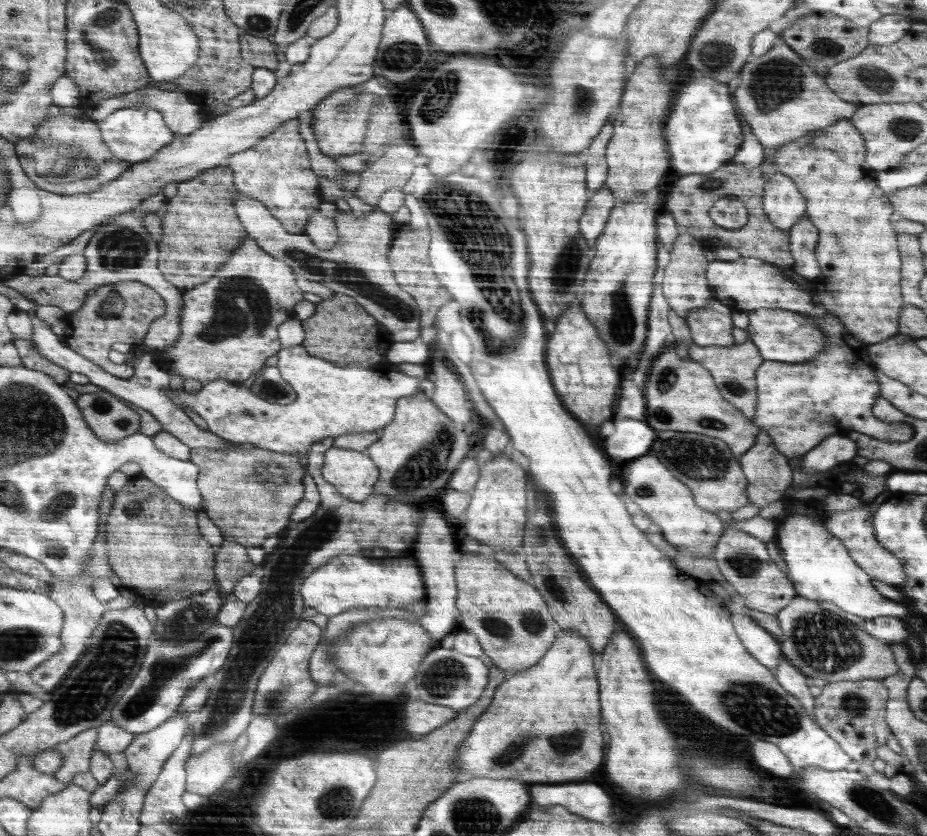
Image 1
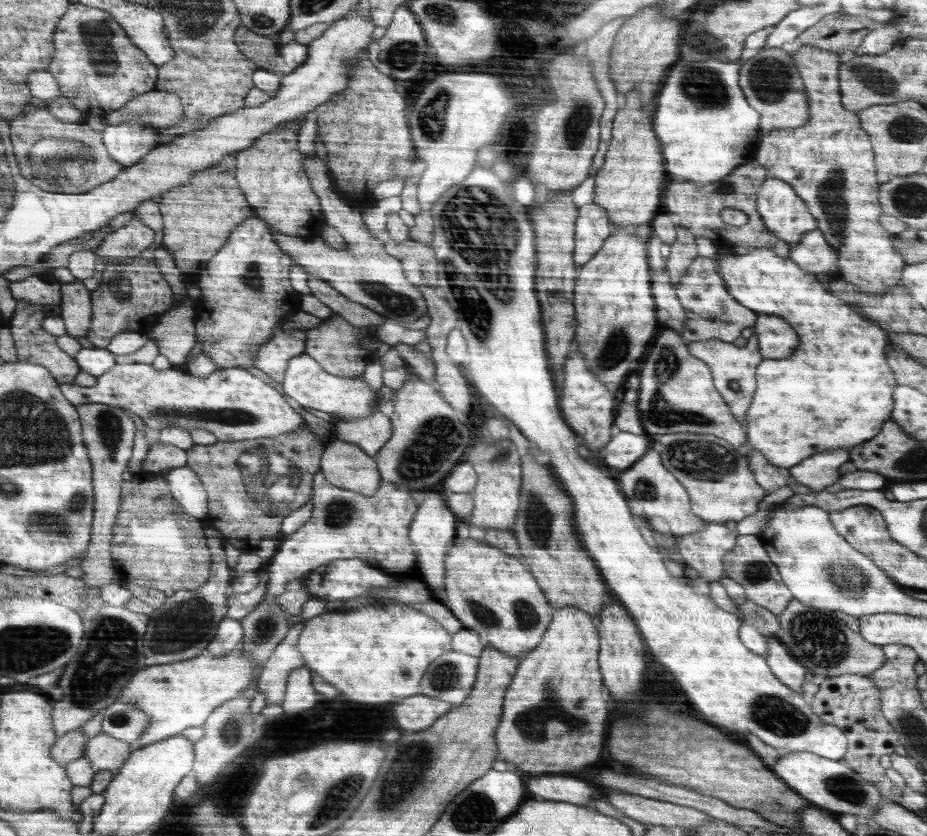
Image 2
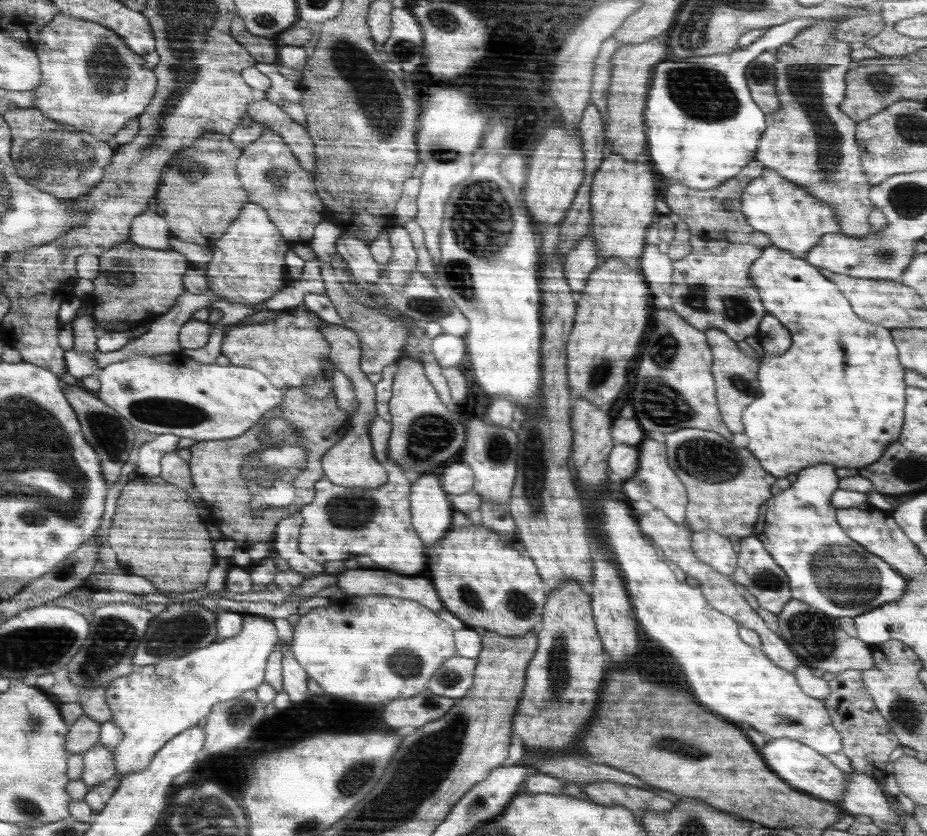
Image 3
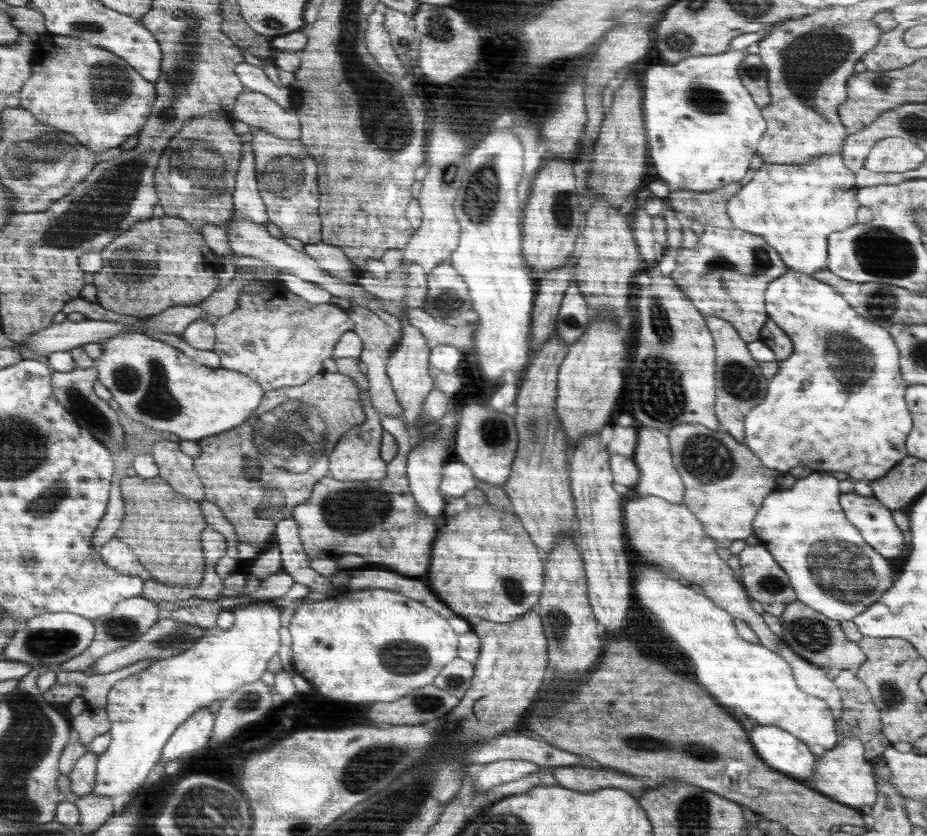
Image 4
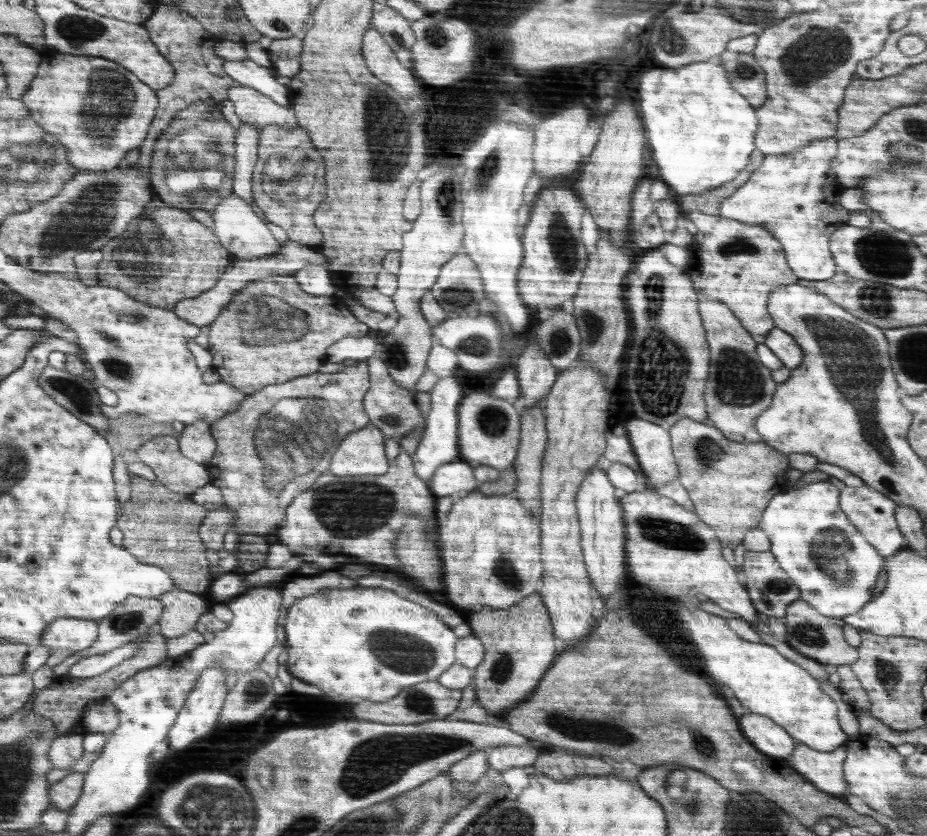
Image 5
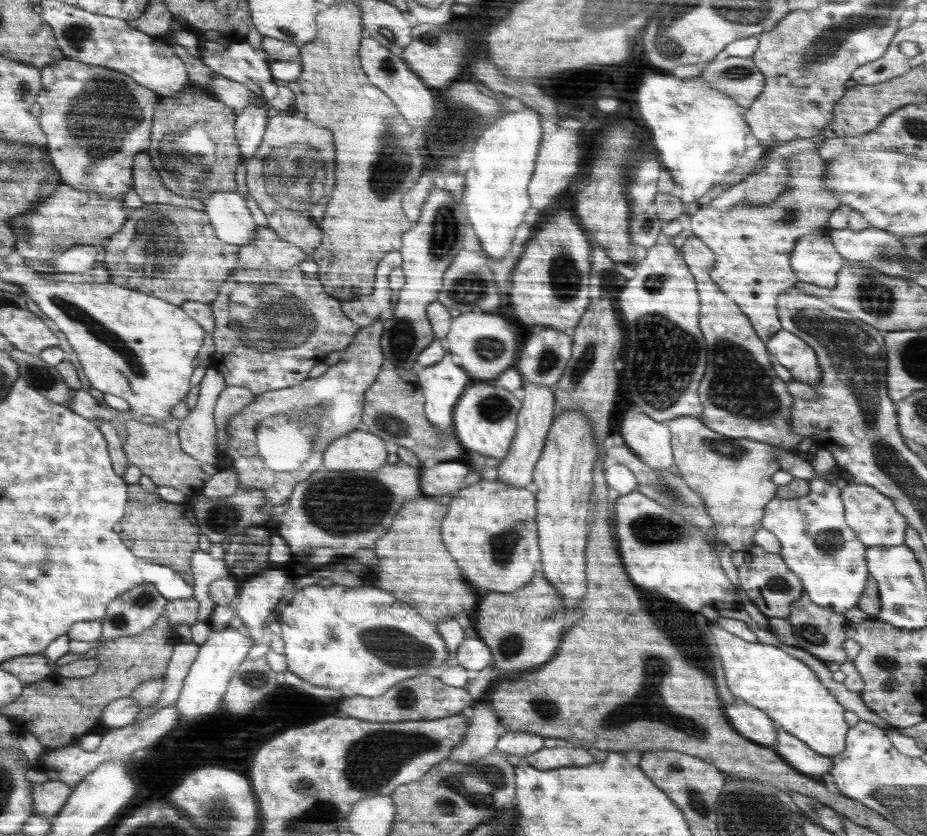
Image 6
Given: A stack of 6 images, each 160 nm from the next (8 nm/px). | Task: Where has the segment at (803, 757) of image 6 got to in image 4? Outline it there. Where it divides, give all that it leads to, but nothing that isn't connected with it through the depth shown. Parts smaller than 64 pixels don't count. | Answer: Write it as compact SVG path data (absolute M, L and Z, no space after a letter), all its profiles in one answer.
M846 736L840 739L835 748L826 750L824 755L816 756L815 771L808 785L836 802L856 810L863 806L872 807L877 799L877 784L872 774L873 766L864 756L864 751L864 745L857 738Z

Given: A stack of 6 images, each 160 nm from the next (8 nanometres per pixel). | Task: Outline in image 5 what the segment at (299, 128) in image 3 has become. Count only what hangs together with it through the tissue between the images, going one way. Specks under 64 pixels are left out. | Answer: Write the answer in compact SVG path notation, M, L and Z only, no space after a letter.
M235 84L229 88L228 99L234 102L235 112L242 123L256 124L258 127L277 124L285 128L296 128L298 125L295 107L284 108L249 86Z

